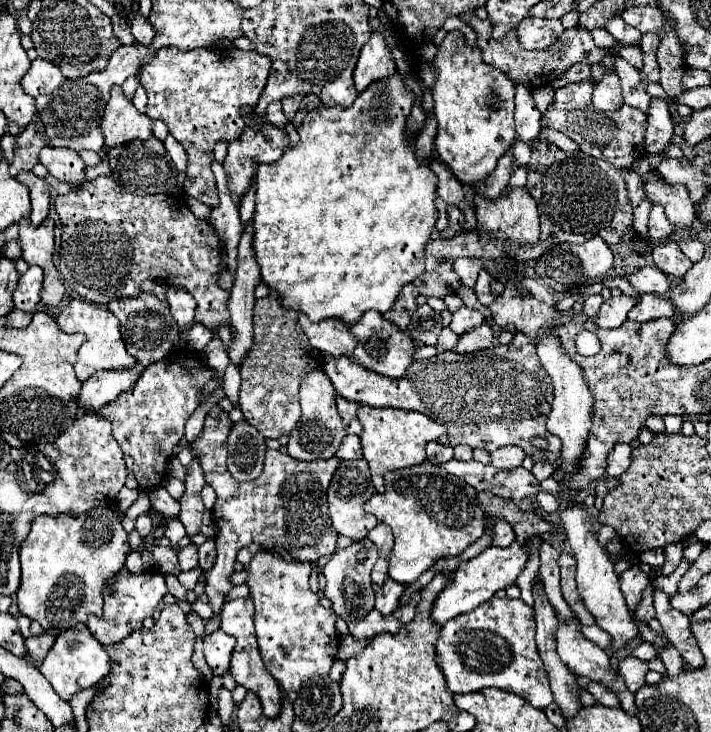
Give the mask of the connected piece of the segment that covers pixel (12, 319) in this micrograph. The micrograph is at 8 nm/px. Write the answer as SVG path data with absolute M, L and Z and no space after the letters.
M13 310L7 318L3 318L7 322L7 326L15 326L15 328L25 328L31 322L31 314L21 312L21 310Z

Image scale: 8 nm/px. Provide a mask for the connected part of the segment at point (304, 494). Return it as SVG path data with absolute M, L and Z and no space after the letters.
M213 406L205 418L205 426L203 426L201 434L191 442L191 454L193 454L193 458L197 458L203 474L205 474L205 482L217 492L217 502L213 506L213 516L215 516L215 524L219 530L219 534L215 538L217 560L215 560L215 566L209 572L207 584L205 584L205 594L209 598L209 606L213 608L213 616L209 620L213 620L219 614L219 610L225 602L225 594L229 594L233 590L229 576L233 574L235 556L243 546L249 546L251 542L255 542L267 552L273 552L275 548L283 548L295 560L301 560L301 562L315 562L323 556L331 556L337 550L337 532L331 528L331 518L329 518L329 508L327 508L327 486L331 482L335 468L339 466L339 458L333 456L329 460L299 462L299 460L293 460L289 454L281 454L279 450L267 450L263 474L251 482L237 482L227 472L227 464L225 464L227 436L231 432L231 428L233 428L233 422L229 420L229 414L225 410L221 410L219 406Z

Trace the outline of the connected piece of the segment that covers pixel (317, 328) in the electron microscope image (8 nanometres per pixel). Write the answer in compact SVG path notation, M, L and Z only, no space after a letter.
M299 312L299 326L303 328L303 332L309 338L313 348L327 352L335 358L351 356L351 352L357 344L355 336L349 332L349 328L335 318L327 318L327 320L313 324L307 320L307 316L303 316L303 312Z

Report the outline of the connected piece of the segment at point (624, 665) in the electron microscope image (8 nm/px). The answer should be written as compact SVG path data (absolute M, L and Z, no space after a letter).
M625 656L619 660L619 672L621 672L621 678L627 686L629 692L637 692L643 684L645 684L645 674L647 674L647 664L635 656Z

